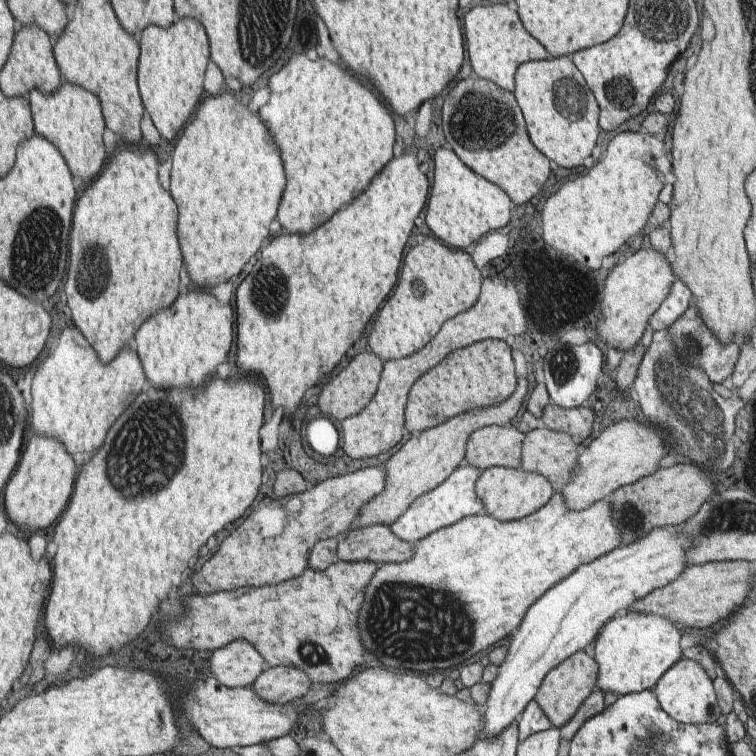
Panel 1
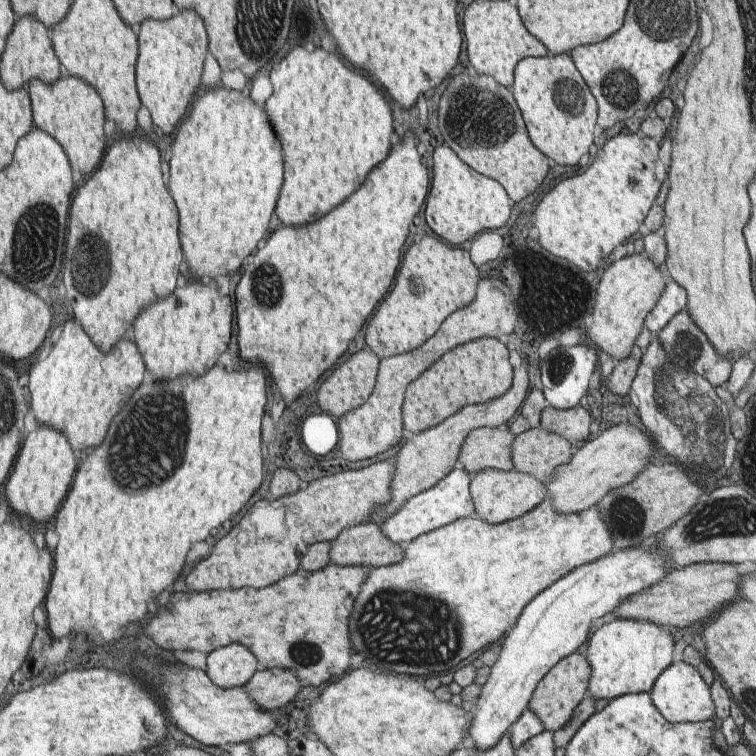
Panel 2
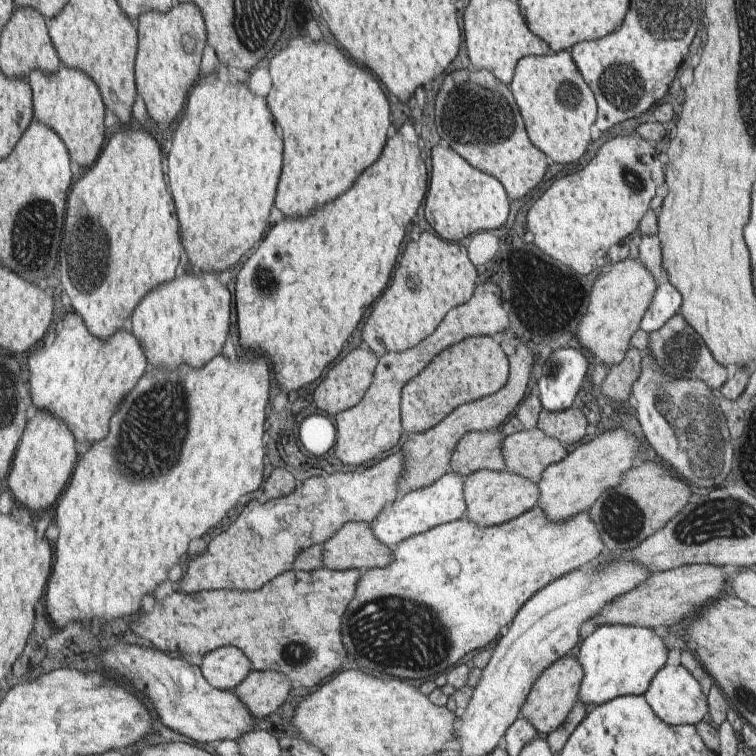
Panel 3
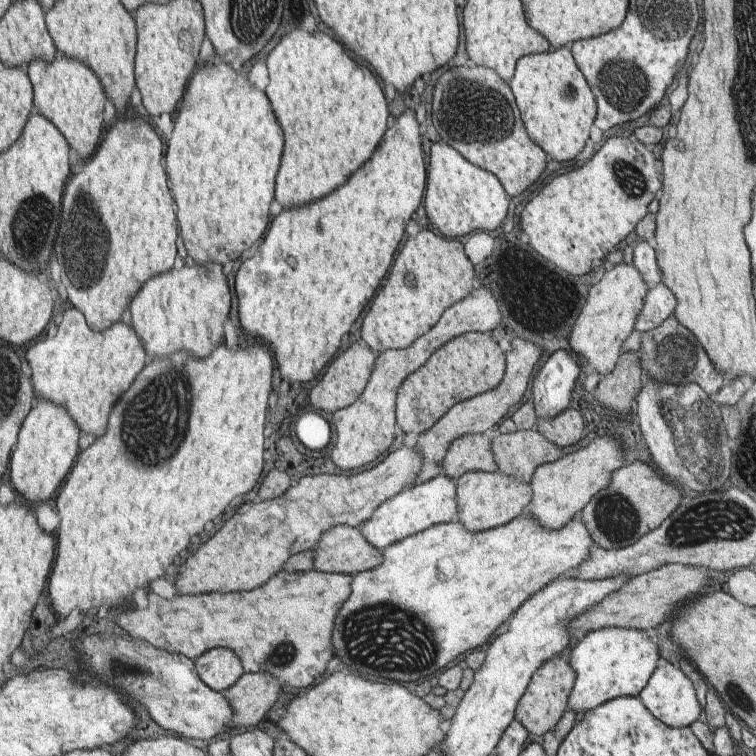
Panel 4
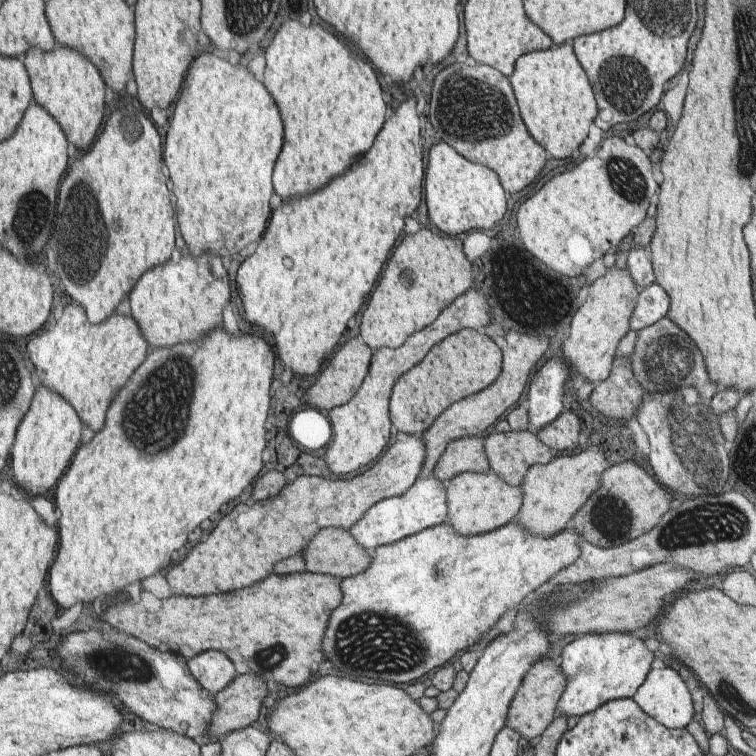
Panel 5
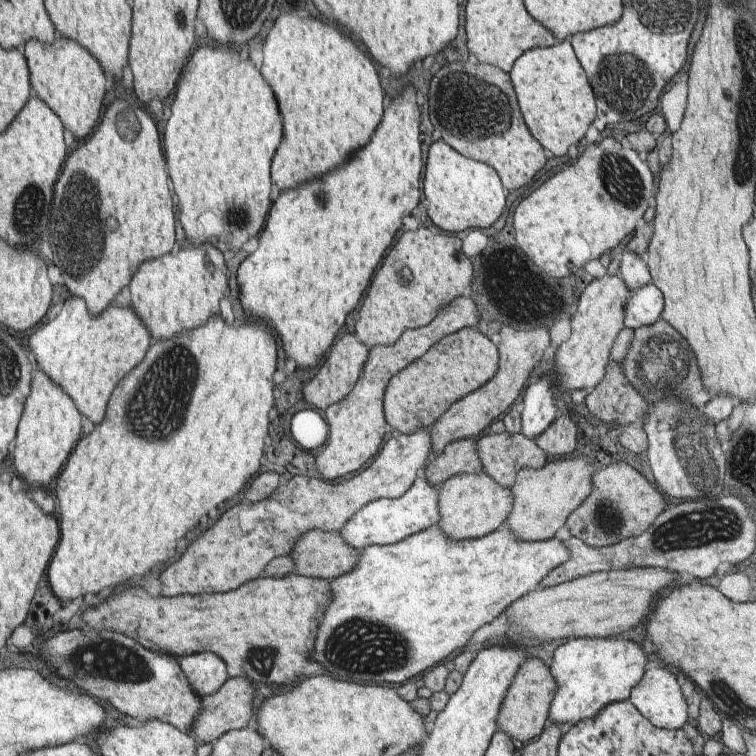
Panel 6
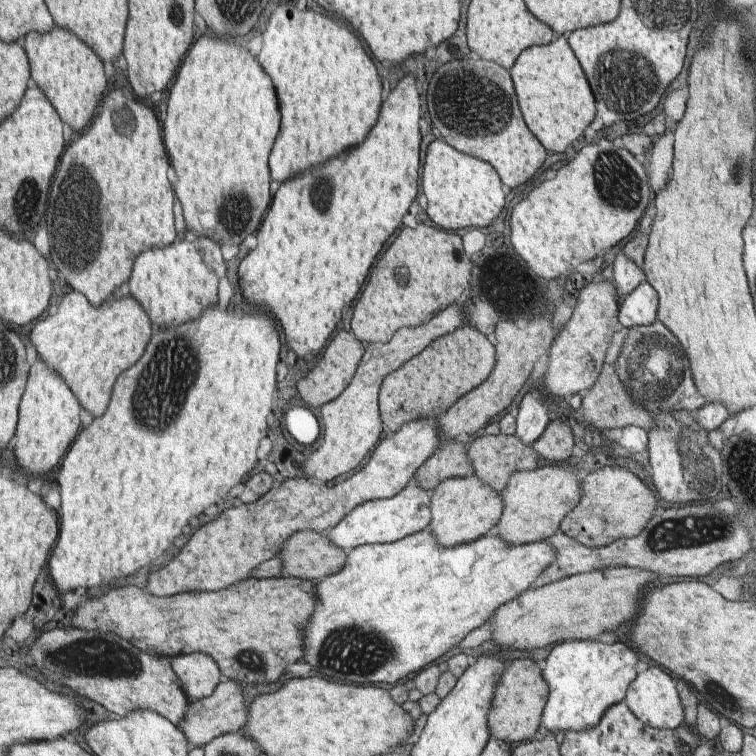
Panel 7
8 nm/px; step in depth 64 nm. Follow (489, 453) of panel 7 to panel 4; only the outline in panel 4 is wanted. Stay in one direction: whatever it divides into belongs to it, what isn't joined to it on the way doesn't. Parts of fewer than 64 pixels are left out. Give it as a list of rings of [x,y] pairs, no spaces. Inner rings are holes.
[[[536,428],[493,436],[493,452],[497,456],[499,471],[522,482],[530,483],[542,465],[562,457],[561,450],[557,443],[550,442]]]

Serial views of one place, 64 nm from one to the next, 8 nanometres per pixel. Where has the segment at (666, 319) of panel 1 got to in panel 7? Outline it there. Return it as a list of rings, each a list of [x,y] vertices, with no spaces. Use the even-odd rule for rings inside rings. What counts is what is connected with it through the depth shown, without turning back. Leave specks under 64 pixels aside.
[[[647,280],[642,282],[628,296],[623,297],[620,308],[622,326],[634,328],[652,324],[657,320],[658,305],[658,292],[648,284]]]

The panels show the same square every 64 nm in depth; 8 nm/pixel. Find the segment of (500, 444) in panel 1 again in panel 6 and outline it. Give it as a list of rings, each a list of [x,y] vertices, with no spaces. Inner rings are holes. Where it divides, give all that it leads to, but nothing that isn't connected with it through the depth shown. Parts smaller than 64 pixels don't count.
[[[474,438],[460,439],[451,442],[445,452],[432,458],[422,473],[439,487],[444,481],[458,474],[484,473],[478,451],[477,440]]]

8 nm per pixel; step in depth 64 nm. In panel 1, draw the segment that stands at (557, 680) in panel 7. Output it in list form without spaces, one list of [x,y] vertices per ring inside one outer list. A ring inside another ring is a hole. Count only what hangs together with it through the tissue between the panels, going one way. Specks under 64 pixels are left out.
[[[628,611],[606,622],[596,638],[595,657],[598,666],[596,688],[602,693],[618,695],[652,691],[662,676],[680,658],[680,627],[660,615]]]

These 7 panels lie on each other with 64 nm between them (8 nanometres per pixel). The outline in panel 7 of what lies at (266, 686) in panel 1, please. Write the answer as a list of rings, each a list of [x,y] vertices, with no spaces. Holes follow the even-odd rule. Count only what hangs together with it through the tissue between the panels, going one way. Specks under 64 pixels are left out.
[[[222,678],[221,684],[209,697],[192,702],[193,708],[190,709],[185,721],[180,722],[180,728],[185,732],[186,738],[189,739],[190,747],[202,747],[215,738],[226,733],[240,731],[246,726],[246,721],[249,720],[249,708],[246,707],[242,690],[240,682]]]

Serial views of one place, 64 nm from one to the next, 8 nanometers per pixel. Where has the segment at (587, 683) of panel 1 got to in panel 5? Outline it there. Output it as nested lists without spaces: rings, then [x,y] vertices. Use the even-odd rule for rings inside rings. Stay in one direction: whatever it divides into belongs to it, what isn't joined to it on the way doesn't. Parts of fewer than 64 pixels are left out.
[[[542,659],[538,661],[525,678],[517,697],[513,700],[513,706],[509,712],[509,726],[512,730],[518,730],[524,740],[534,741],[540,736],[557,717],[561,698],[569,686],[569,678],[562,670],[558,660]]]

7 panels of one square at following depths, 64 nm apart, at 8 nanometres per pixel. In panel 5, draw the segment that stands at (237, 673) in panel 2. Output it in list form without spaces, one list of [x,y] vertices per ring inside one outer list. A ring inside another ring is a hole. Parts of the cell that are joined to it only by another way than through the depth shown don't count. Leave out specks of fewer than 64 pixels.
[[[220,650],[206,651],[188,660],[190,674],[212,694],[220,693],[237,677],[237,664]]]

